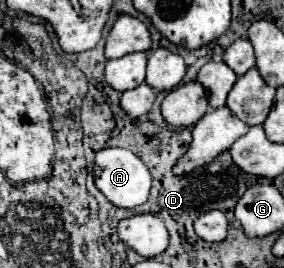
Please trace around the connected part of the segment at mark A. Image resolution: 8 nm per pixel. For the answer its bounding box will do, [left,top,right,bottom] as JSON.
[94,147,152,209]

